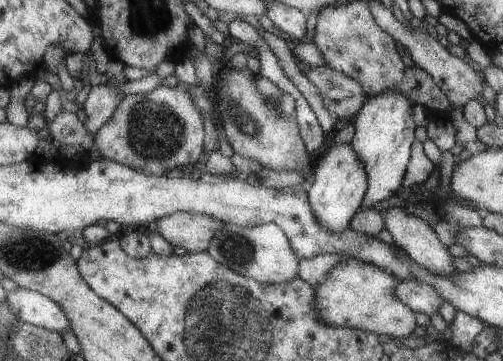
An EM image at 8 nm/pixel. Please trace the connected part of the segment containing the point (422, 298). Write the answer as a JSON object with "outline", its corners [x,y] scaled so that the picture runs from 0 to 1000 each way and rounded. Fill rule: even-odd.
{"outline":[[[795,776],[785,789],[783,817],[823,867],[857,873],[867,864],[881,828],[869,814],[865,798],[833,787],[823,776]]]}

